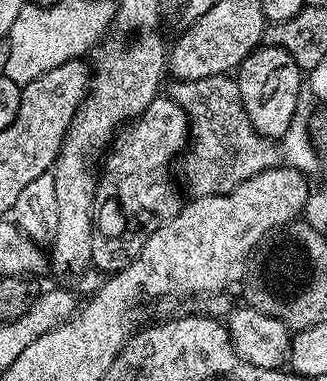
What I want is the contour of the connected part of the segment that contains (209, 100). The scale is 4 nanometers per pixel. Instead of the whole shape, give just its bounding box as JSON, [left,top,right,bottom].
[170,75,281,197]

